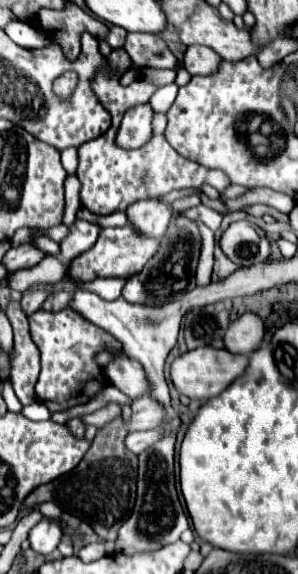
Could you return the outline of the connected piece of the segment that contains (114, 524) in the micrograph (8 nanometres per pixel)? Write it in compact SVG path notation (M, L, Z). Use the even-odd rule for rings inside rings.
M121 417L113 419L105 427L97 429L93 445L87 451L87 455L81 459L81 463L73 471L33 489L25 497L25 507L33 509L45 501L53 501L65 513L71 513L71 515L79 517L81 521L89 523L103 541L113 541L117 537L117 529L125 523L125 519L129 517L133 503L135 503L137 455L133 455L131 451L125 449L125 445L123 445L125 435L127 435L127 431L123 427Z

